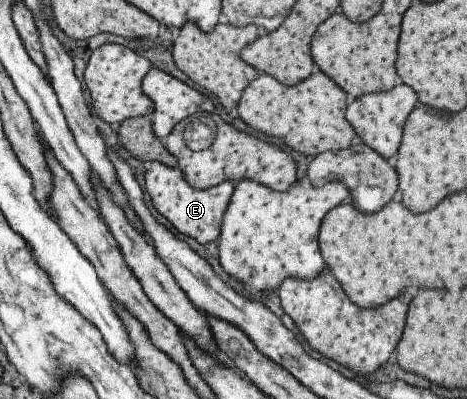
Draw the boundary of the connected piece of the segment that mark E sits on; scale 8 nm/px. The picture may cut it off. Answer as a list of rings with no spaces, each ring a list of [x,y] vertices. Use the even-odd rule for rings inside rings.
[[[147,162],[145,165],[148,169],[144,172],[144,185],[154,209],[181,235],[191,237],[202,245],[216,241],[226,206],[234,191],[234,183],[223,181],[205,190],[195,190],[186,183],[182,172],[177,167],[169,168],[158,162]]]

